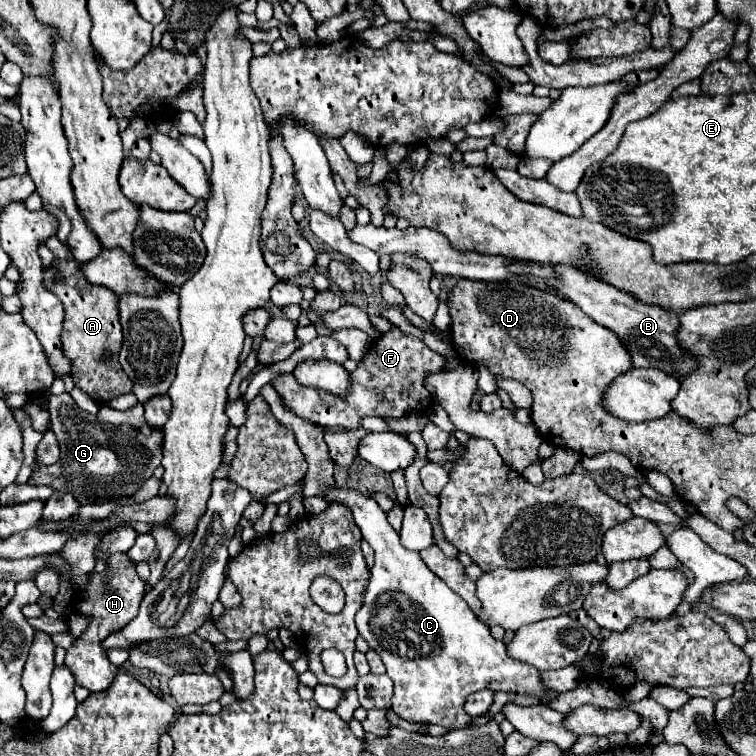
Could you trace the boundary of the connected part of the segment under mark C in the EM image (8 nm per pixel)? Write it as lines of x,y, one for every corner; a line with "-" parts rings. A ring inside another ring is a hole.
329,486
323,488
321,496
327,502
341,502
345,504
355,524
359,526
363,540
369,542
369,546
375,550
375,566
371,568
369,586
365,592
365,602
361,610
355,614
355,624
359,634
367,640
371,650
375,650
383,664
387,666
387,676
395,682
395,694
393,694
393,706
391,710
409,722
423,722
423,724
439,724
447,730
457,730
467,724
471,724
473,717
463,710
463,704
469,694
475,690
491,688
491,690
505,690
509,694
529,694
537,696
541,704
547,704
555,698
555,694
547,692
543,694
543,688
539,686
539,670
533,666
527,666
525,662
515,662
509,658
507,648
501,640
495,640
489,634
489,626
479,622
475,614
471,614
471,608
459,594
455,594
443,580
439,580
427,566
423,566
423,560
419,558
419,552
411,552
403,548
399,540
399,532
391,528
387,522
387,514
379,508
379,504
371,496
363,496
357,490

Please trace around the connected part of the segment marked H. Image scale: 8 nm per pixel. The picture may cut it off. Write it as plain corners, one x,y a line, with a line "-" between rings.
123,552
111,554
107,558
107,570
93,572
89,584
81,592
75,592
75,596
71,598
71,608
89,618
85,632
71,644
71,648
67,648
65,656
65,664
75,676
75,684
85,686
91,692
103,692
113,684
113,678
117,676
119,668
109,662
107,650
101,646
101,642
109,634
127,626
137,616
143,596
145,596
145,580
139,578
135,564
131,564
129,556

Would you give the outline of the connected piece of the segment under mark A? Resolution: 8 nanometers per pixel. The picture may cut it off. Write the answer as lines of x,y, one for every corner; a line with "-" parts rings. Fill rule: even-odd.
53,260
53,264
43,270
43,284
63,302
65,308
61,340
67,358
75,362
75,374
73,374
75,386
85,394
89,394
99,404
105,404
115,396
131,392
133,382
123,372
117,360
123,334
121,334
119,308
117,308
119,298
115,296
115,292
89,284
75,260
-
105,348
107,348
107,362
103,362

